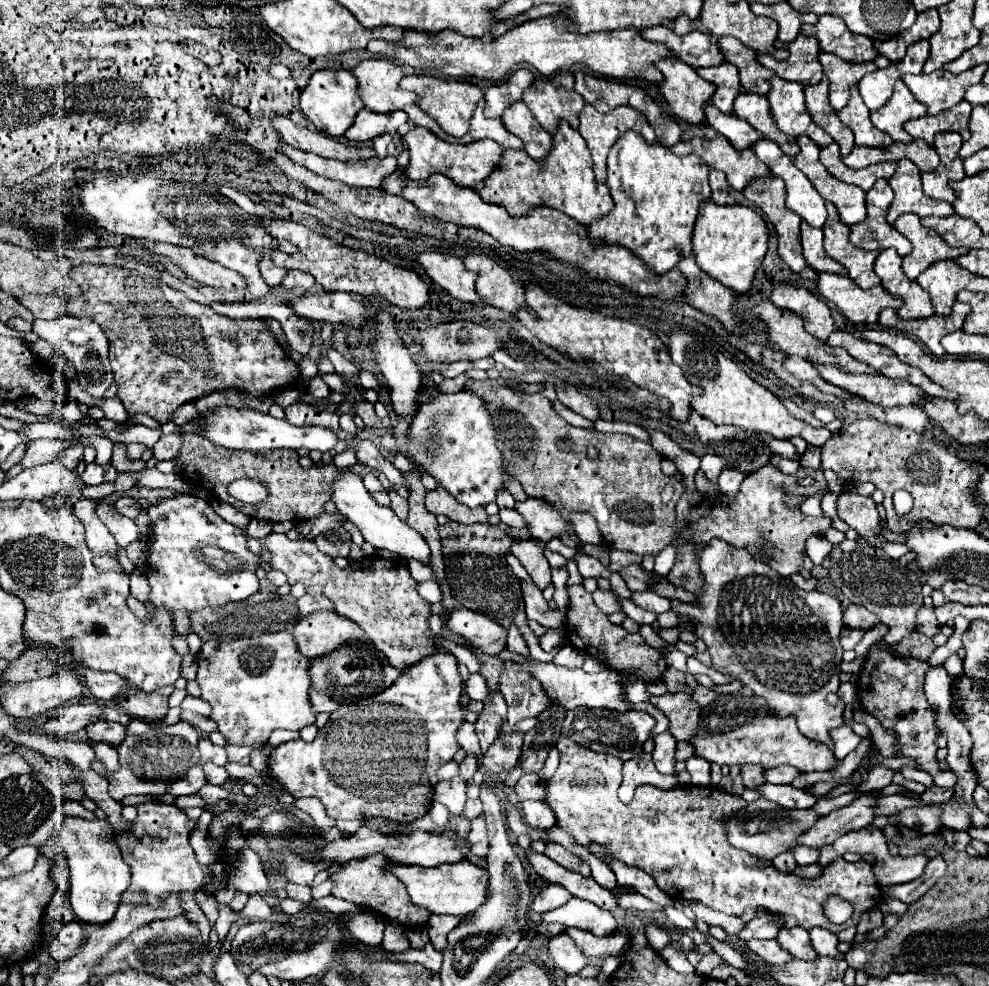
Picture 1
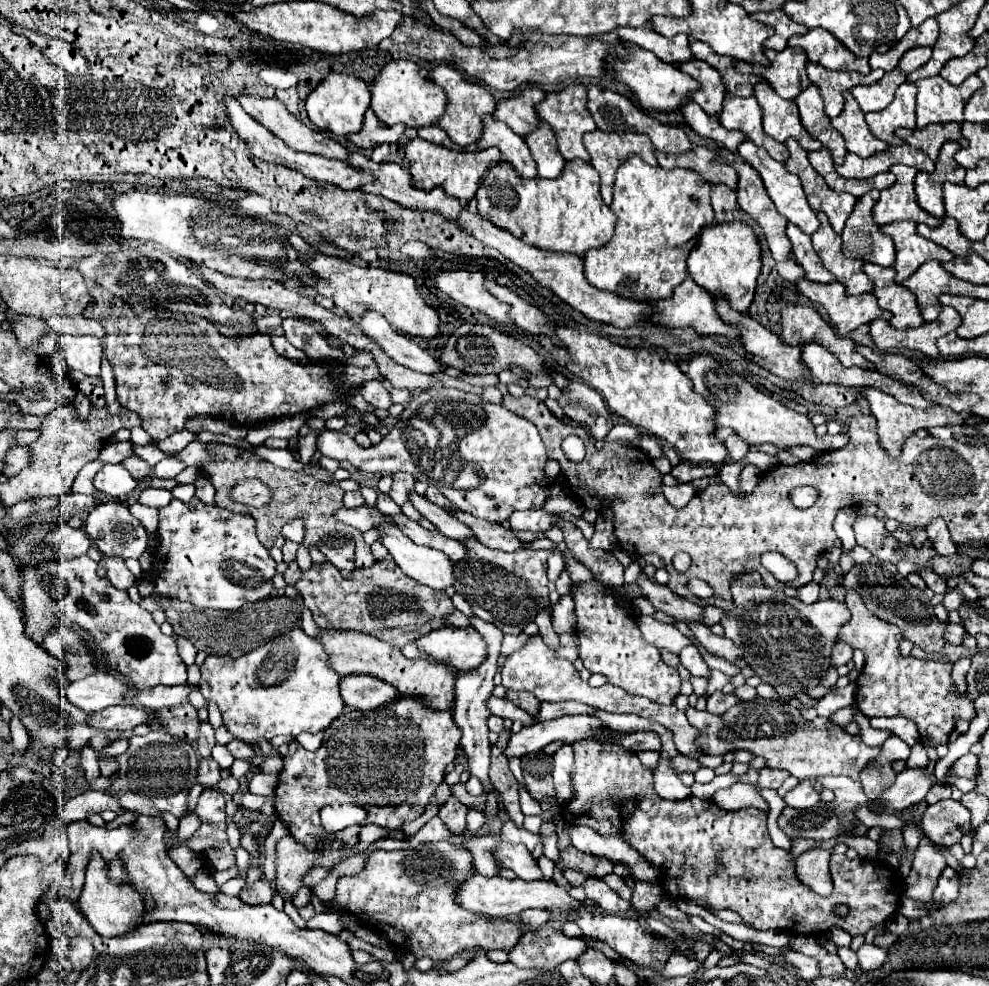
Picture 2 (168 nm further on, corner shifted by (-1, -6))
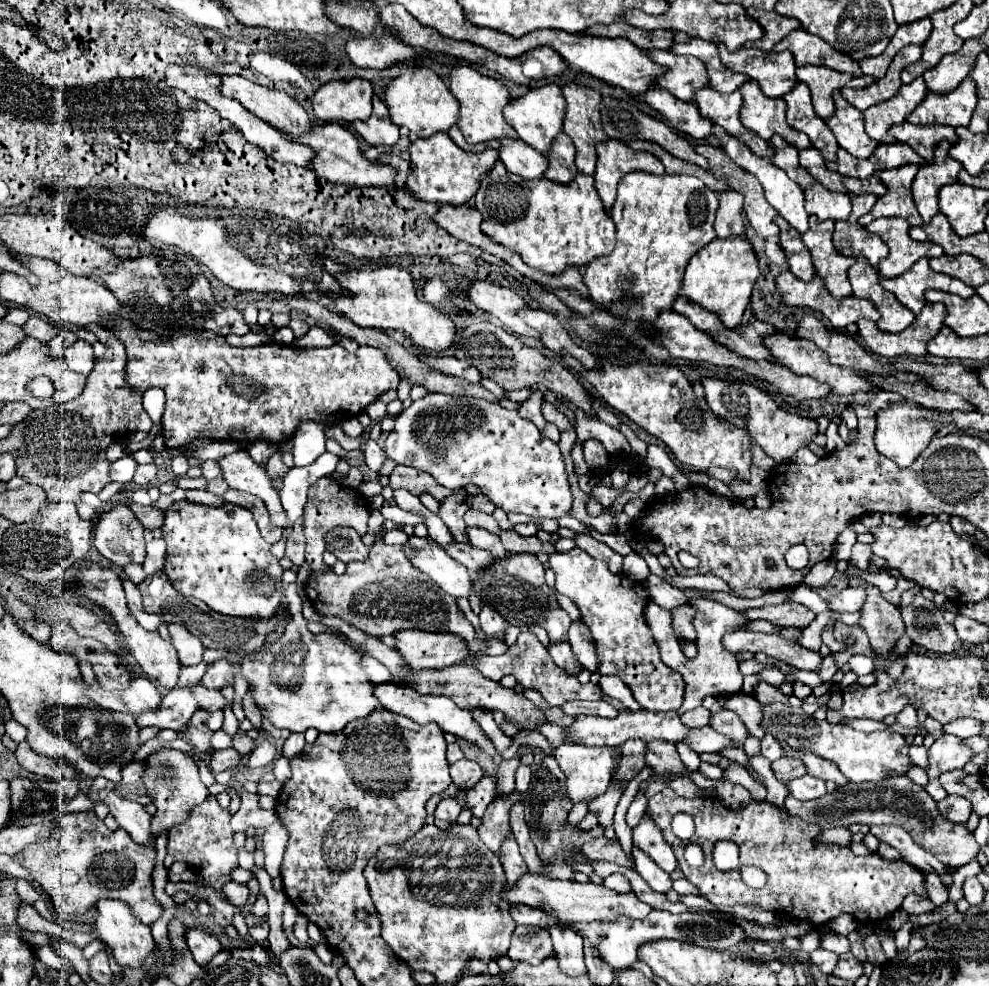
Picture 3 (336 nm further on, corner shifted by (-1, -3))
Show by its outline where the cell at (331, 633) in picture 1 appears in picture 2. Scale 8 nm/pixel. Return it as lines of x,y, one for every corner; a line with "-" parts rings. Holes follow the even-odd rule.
324,630
320,638
322,646
330,652
330,664
340,676
348,674
370,674
376,676
388,684
392,684
402,696
418,698
424,706
430,706
434,710
452,710
454,708
454,682
456,674
450,672
444,664
430,662
430,660
408,660
402,656
400,650
394,650
394,646
366,636
362,632
340,632
340,630

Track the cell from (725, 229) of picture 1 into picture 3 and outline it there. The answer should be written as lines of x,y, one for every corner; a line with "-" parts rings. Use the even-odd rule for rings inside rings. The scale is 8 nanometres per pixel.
744,235
726,239
716,237
688,261
682,281
682,295
702,305
704,309
718,313
722,323
732,329
742,321
756,279
758,279
758,259
750,241

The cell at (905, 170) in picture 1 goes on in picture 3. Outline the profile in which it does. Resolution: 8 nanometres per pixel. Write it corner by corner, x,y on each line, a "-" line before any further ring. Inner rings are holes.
902,165
894,169
882,169
876,175
886,183
888,191
878,197
874,209
860,217
860,225
868,225
878,217
904,217
910,225
922,225
922,217
914,207
912,199
912,181
918,171
918,165

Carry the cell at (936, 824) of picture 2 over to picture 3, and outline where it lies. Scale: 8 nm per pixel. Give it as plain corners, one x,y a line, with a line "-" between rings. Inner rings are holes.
948,795
946,799
938,801
938,811
940,815
954,825
964,825
972,813
972,805
968,799
958,797
958,795

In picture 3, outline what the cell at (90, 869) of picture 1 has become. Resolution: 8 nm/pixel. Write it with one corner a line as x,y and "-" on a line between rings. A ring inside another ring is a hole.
98,899
96,903
96,931
98,937
112,949
114,959
122,967
138,967
142,959
152,951
154,939
150,935
150,927
144,925
136,915
130,911
130,905
118,899

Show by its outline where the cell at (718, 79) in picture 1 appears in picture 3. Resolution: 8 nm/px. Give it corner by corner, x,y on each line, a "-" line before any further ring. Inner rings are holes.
648,51
650,59
668,65
670,75
662,75
660,87
682,101
692,101
696,91
708,87
708,71
700,59
674,55
672,51

